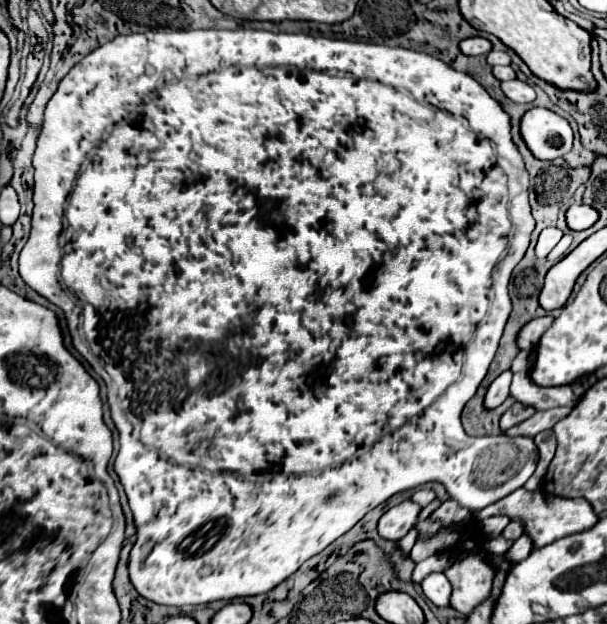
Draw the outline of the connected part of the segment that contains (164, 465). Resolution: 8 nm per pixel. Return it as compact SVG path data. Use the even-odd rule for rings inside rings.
M158 28L146 33L128 34L128 36L116 36L114 40L106 42L104 46L90 52L80 64L76 64L60 82L56 94L50 98L46 112L44 112L44 124L42 132L38 136L38 148L34 152L32 160L36 172L34 172L34 214L32 214L32 232L26 242L26 246L20 252L20 276L22 280L32 286L40 296L54 302L58 308L64 310L68 328L72 334L72 344L80 354L90 362L94 372L106 380L108 384L108 404L112 420L120 432L120 452L116 456L114 470L128 494L130 508L136 522L136 542L130 552L130 582L138 590L140 596L164 604L164 606L196 606L196 604L208 604L214 600L232 600L252 594L266 594L272 588L276 588L280 582L284 582L288 576L292 576L310 556L322 552L328 544L332 544L336 538L340 538L344 532L348 532L360 518L366 516L372 508L386 502L390 496L416 488L424 482L442 482L448 490L448 494L470 512L480 512L482 508L498 502L500 498L508 496L510 492L518 490L526 484L526 480L536 470L536 444L532 438L508 438L508 436L492 436L490 440L484 438L470 438L462 424L460 424L460 408L476 394L480 382L484 380L488 366L496 354L500 336L504 332L506 320L510 316L510 296L508 296L508 282L514 266L522 260L526 254L526 248L530 244L536 221L531 213L529 203L529 173L525 168L522 156L519 153L512 138L510 138L510 116L502 110L502 106L468 74L458 72L444 64L442 60L434 60L432 56L426 56L422 52L406 50L406 48L390 48L390 46L378 46L378 44L366 44L366 42L350 42L350 40L330 40L330 38L314 38L310 34L276 34L266 30L195 30L172 28ZM64 209L70 222L70 240L62 248L60 243L63 234L62 217ZM118 340L126 340L126 344L118 346ZM128 344L136 350L130 354L124 354ZM406 424L406 432L396 432ZM500 442L504 444L504 460L500 460L502 470L494 472L490 470L490 488L484 488L484 482L488 476L486 468L492 468L492 454L494 450L500 450Z

